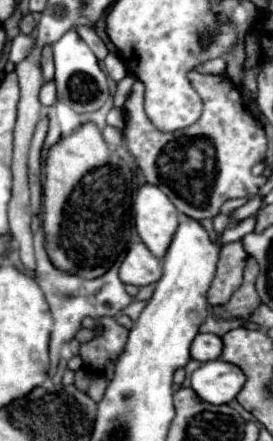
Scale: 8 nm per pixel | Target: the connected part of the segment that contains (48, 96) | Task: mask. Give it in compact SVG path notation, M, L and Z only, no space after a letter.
M44 83L42 85L40 103L42 105L54 105L56 103L56 87L54 87L54 83Z

